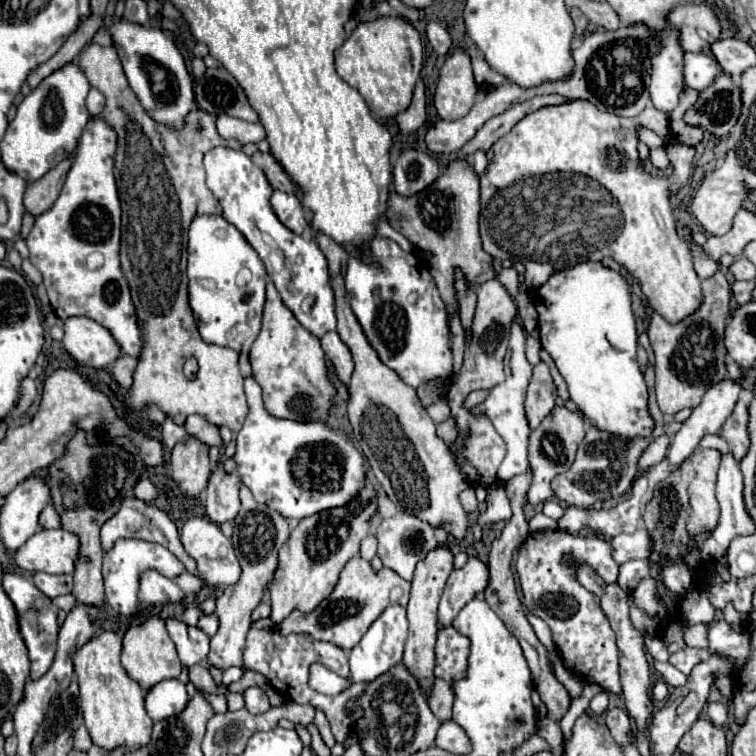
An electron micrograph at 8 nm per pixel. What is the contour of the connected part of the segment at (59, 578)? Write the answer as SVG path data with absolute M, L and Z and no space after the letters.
M34 573L34 585L48 595L50 599L66 595L72 591L72 575L50 575L50 573Z

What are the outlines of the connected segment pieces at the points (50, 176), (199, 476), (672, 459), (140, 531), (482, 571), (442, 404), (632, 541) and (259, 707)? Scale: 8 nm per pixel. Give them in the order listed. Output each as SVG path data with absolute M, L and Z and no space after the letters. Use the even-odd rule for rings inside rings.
M72 157L60 161L42 179L26 187L26 193L24 193L26 213L30 213L32 217L38 217L42 215L42 211L48 211L54 205L54 199L58 199L58 191L62 189L62 183L70 171L70 165L72 165Z
M188 437L184 443L176 445L172 451L172 479L178 489L190 499L202 499L206 483L210 479L208 447L194 437Z
M720 381L718 385L714 385L706 391L702 403L682 423L682 429L672 439L672 445L670 445L670 451L668 451L668 463L670 463L672 469L678 469L696 451L696 447L698 447L698 443L704 435L712 435L712 433L718 433L722 429L722 423L730 417L734 405L736 405L738 393L740 393L740 385L736 385L734 381Z
M126 497L120 505L120 511L108 519L104 525L102 525L102 549L104 551L110 551L110 547L114 547L114 543L122 537L128 537L128 539L142 539L142 541L152 541L152 543L160 543L164 545L166 549L170 549L182 563L184 567L190 571L190 573L196 573L196 563L184 553L182 549L182 543L178 539L178 531L176 531L176 525L168 519L168 515L164 511L160 511L156 505L146 505L144 501L136 499L136 497Z
M470 557L462 569L452 571L440 599L438 625L440 627L452 625L458 611L470 599L474 599L478 591L484 591L486 583L488 583L488 567L476 557Z
M442 397L438 403L430 405L426 411L432 417L432 421L436 421L436 423L442 423L442 421L450 419L450 405L448 405L448 399L446 397Z
M642 525L636 533L632 535L616 535L612 537L612 549L614 549L614 559L622 565L630 559L648 559L652 551L652 539Z
M250 687L244 691L244 699L246 699L246 709L252 713L252 715L260 715L260 713L266 713L270 709L270 703L268 703L268 697L266 693L260 689L260 687Z

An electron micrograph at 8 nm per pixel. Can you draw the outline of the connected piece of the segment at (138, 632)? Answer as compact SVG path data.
M150 617L142 625L130 627L124 635L124 649L122 649L122 667L134 679L144 693L148 693L156 683L164 679L176 679L182 671L176 647L164 627L164 621L158 617Z

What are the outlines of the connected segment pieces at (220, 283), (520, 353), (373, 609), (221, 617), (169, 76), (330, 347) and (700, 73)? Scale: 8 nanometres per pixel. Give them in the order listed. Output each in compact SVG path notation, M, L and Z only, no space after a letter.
M196 215L188 231L188 297L200 337L206 343L230 347L238 353L250 349L260 333L266 267L246 237L222 215Z
M514 323L512 333L510 333L510 345L508 345L508 357L510 357L508 369L510 371L506 371L506 381L492 387L490 395L480 405L470 409L472 415L488 417L492 421L494 429L498 431L498 435L506 443L506 457L504 457L502 465L498 467L498 475L496 475L496 479L500 483L508 483L514 475L520 475L528 469L530 427L528 427L528 419L526 419L526 411L524 411L524 399L526 399L526 389L528 389L528 383L530 383L530 375L532 375L532 365L526 359L524 345L526 345L526 333L518 323Z
M354 557L346 563L346 567L340 573L340 581L330 593L328 599L324 599L314 611L302 613L302 611L292 611L282 623L280 623L280 633L290 635L290 633L306 633L314 641L326 641L334 643L344 651L350 651L354 645L360 643L362 635L368 631L370 623L378 619L378 615L388 607L388 605L402 605L406 607L408 603L408 593L410 593L410 583L398 577L390 569L380 569L380 573L374 573L370 563L364 561L362 557Z
M240 487L240 501L242 509L234 519L234 535L232 543L236 549L236 557L242 565L242 577L236 585L224 589L224 593L216 599L216 617L218 617L218 633L210 639L210 653L208 665L226 671L228 667L244 667L242 663L242 649L244 639L250 629L250 613L264 597L264 585L272 581L272 573L276 571L276 557L278 547L288 539L290 529L288 521L278 515L276 511L268 509L264 503L254 501L246 487Z
M118 19L110 27L110 33L112 33L114 47L118 49L122 67L126 71L128 83L136 93L140 105L156 123L162 123L176 131L182 129L184 119L194 103L194 91L192 91L192 79L188 75L188 69L174 41L158 27L150 27L150 25L144 27L144 25L130 23L126 19Z
M328 331L320 341L322 341L322 349L326 351L326 357L332 361L332 365L336 369L336 375L340 377L342 383L348 385L352 369L354 369L350 349L342 343L342 339L338 339L336 331Z
M684 53L684 85L696 91L704 91L718 73L718 63L706 53Z

